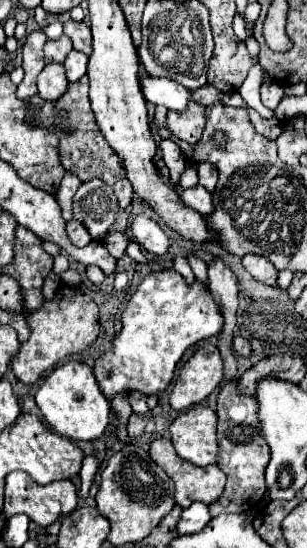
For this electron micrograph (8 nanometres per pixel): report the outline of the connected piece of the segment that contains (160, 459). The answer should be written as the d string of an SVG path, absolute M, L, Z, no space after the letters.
M156 437L150 445L150 455L152 459L172 477L174 485L176 485L176 493L174 493L174 499L180 507L190 507L194 501L202 501L202 503L212 503L216 501L222 491L224 491L224 485L226 485L226 475L222 473L222 469L214 463L214 465L208 465L208 467L198 467L198 465L192 465L190 461L184 461L182 457L176 455L174 451L174 445L170 439L166 437Z

